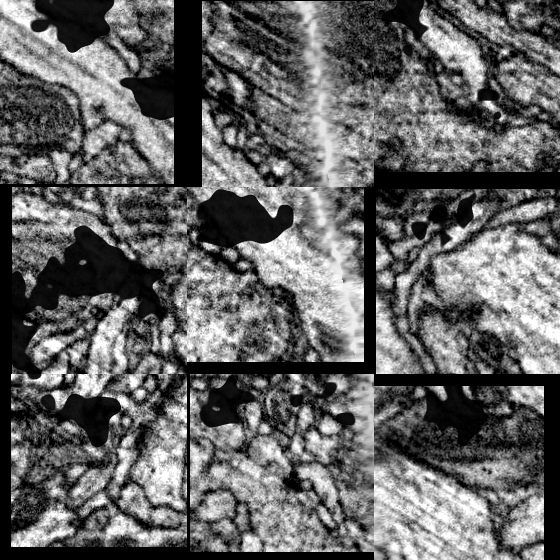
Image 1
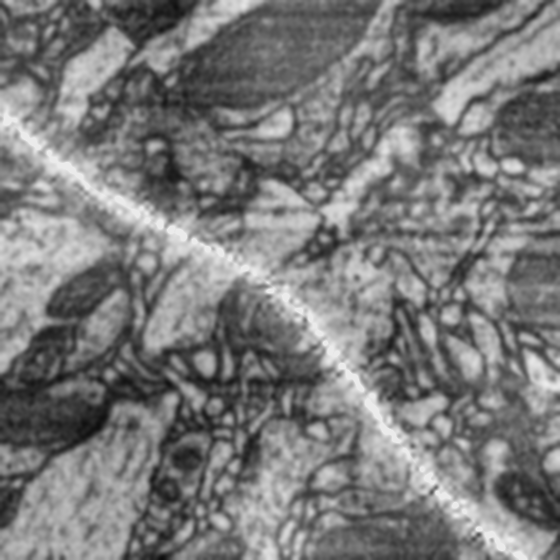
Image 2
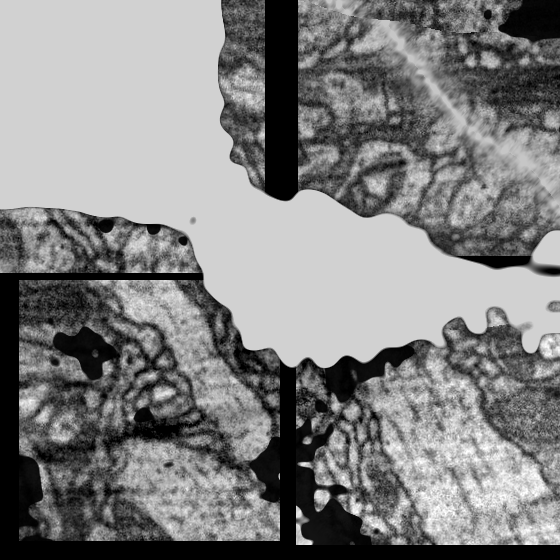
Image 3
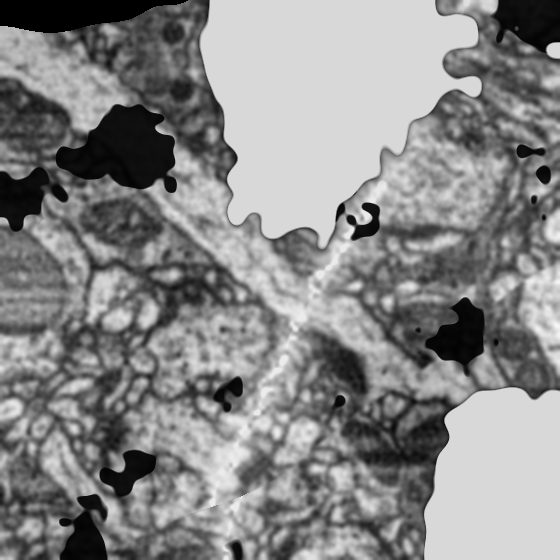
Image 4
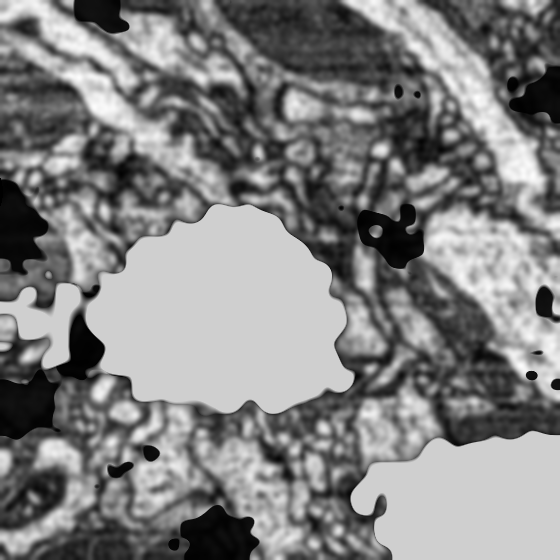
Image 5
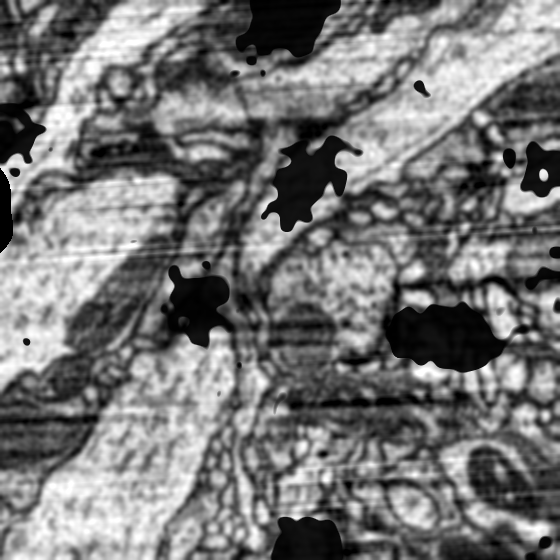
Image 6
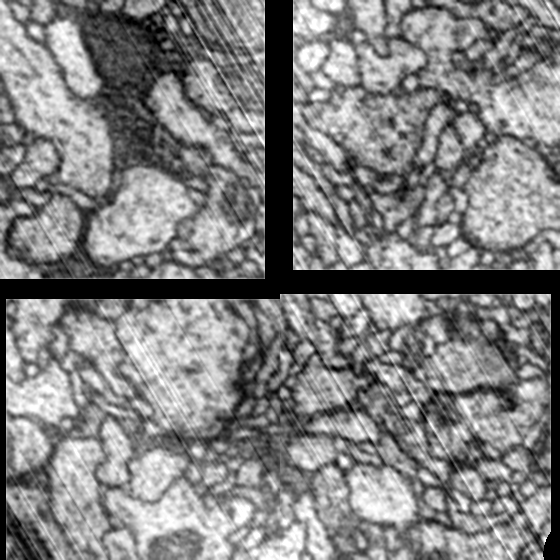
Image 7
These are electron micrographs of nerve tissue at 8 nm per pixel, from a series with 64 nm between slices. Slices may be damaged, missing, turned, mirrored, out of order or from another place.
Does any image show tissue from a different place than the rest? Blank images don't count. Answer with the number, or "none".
7

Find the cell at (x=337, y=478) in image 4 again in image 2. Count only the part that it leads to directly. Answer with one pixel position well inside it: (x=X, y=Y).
(x=223, y=450)

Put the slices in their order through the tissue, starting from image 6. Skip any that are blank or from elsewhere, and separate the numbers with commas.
6, 3, 5, 2, 1, 4

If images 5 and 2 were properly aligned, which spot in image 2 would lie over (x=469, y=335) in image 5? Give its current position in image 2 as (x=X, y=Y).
(x=67, y=317)

